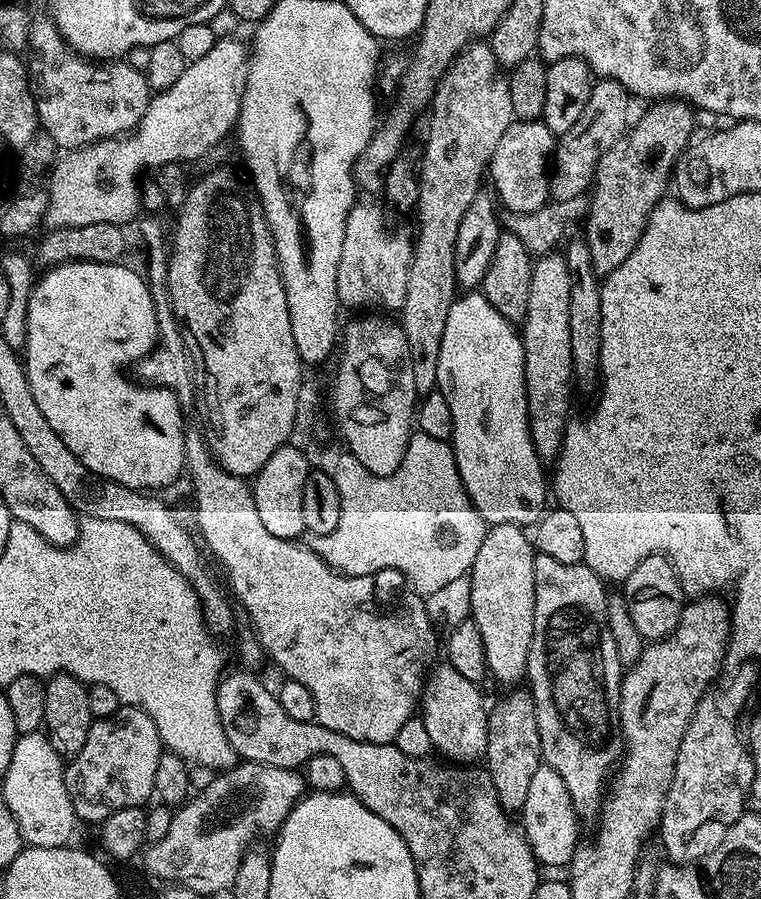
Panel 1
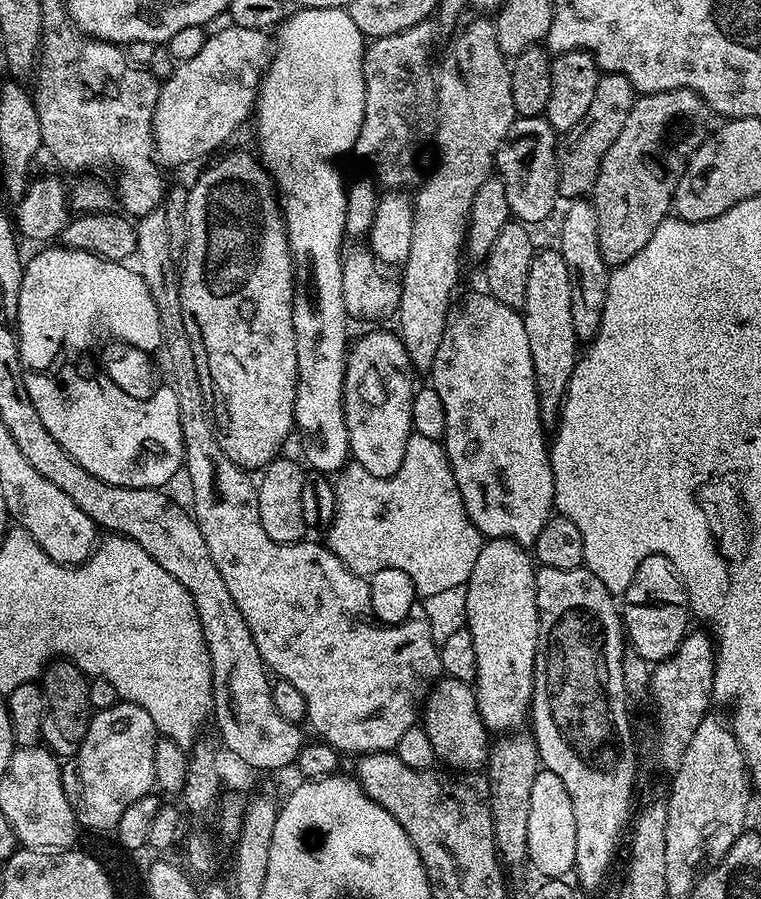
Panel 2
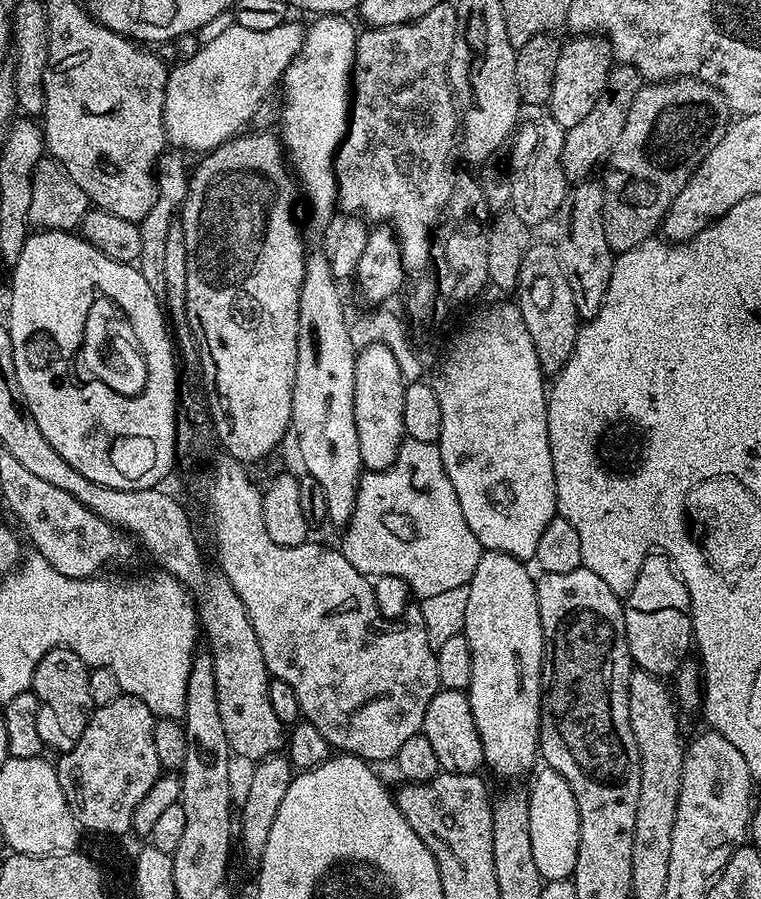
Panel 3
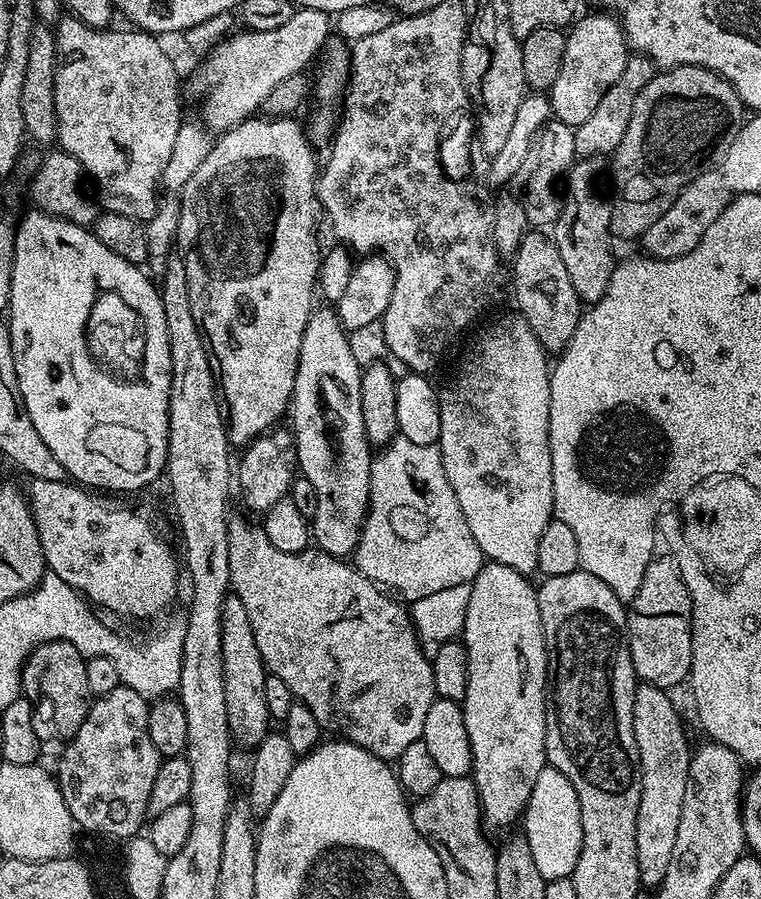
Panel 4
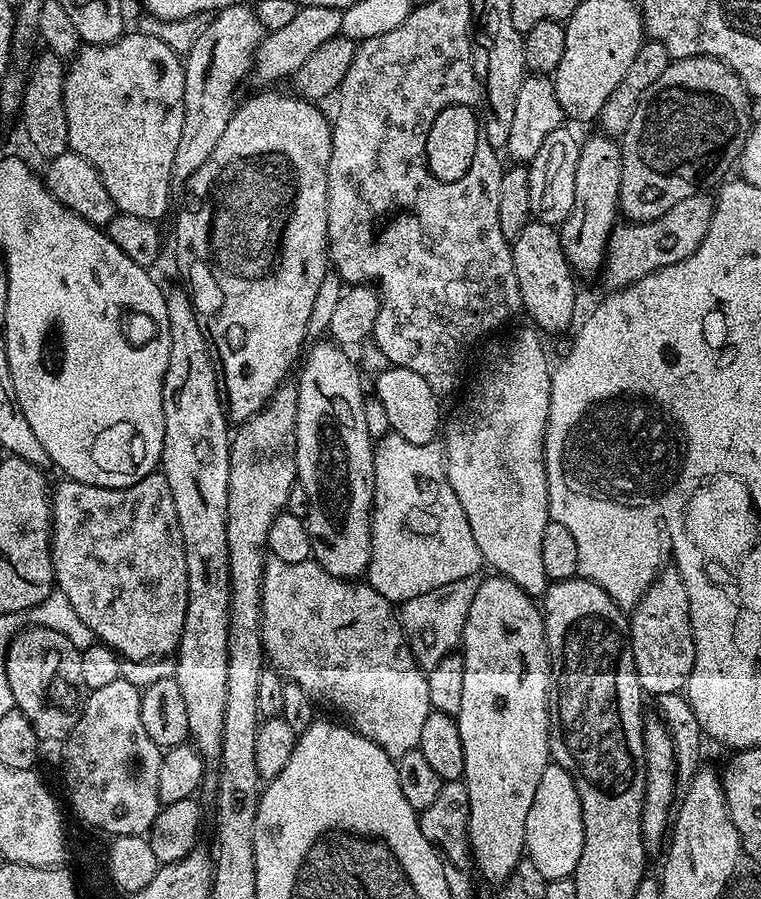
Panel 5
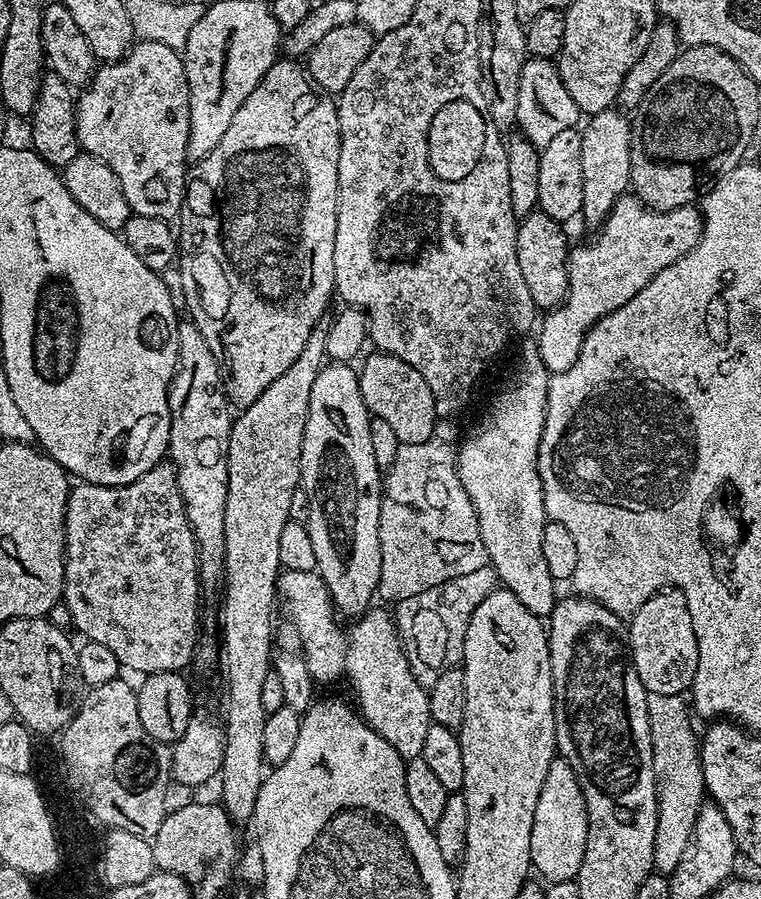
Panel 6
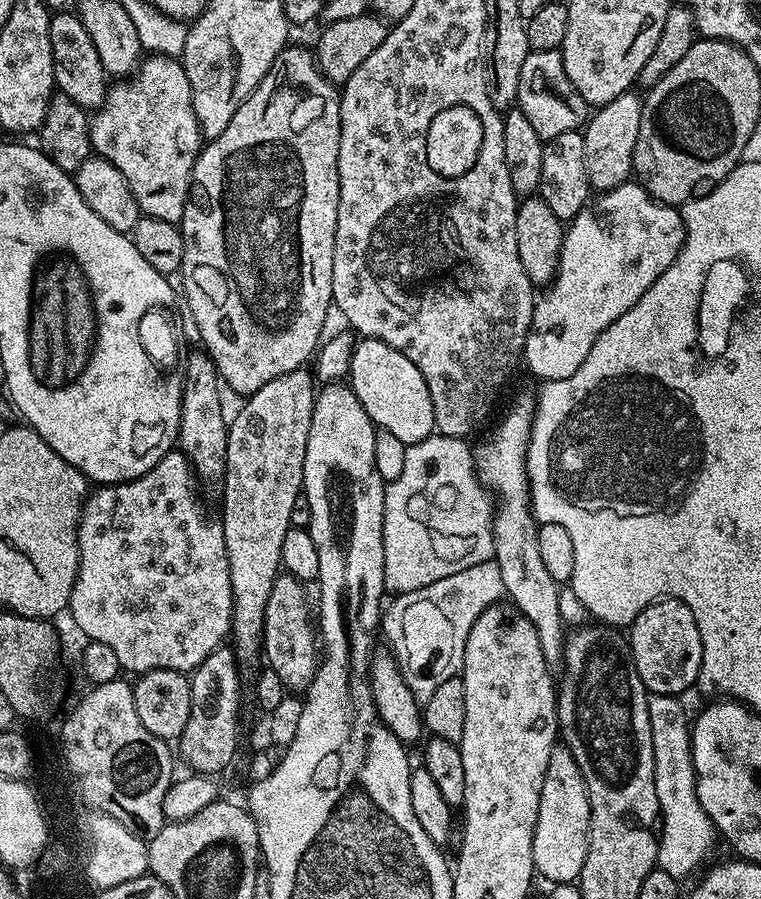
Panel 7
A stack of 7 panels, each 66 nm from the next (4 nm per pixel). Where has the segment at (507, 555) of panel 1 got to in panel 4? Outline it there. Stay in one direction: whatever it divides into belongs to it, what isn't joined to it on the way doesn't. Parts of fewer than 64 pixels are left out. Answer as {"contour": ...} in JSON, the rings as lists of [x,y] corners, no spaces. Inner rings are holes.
{"contour":[[[491,562],[485,563],[481,567],[480,573],[471,582],[470,606],[466,606],[466,622],[462,633],[462,643],[468,649],[468,681],[466,682],[466,694],[462,701],[462,707],[466,718],[466,734],[470,734],[470,750],[472,751],[470,775],[478,790],[483,823],[489,829],[508,828],[515,820],[517,823],[523,817],[524,807],[528,805],[530,798],[530,790],[534,790],[534,782],[538,782],[538,774],[542,774],[542,770],[548,764],[548,755],[546,754],[546,693],[550,683],[548,678],[548,647],[544,641],[536,588],[528,580],[531,579],[525,573],[510,570],[510,566]]]}

